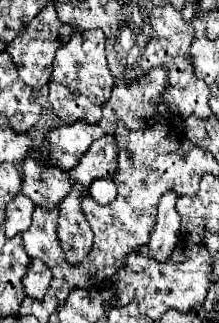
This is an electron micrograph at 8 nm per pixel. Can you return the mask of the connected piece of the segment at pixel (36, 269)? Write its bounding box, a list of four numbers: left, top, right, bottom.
[23,259,51,299]

